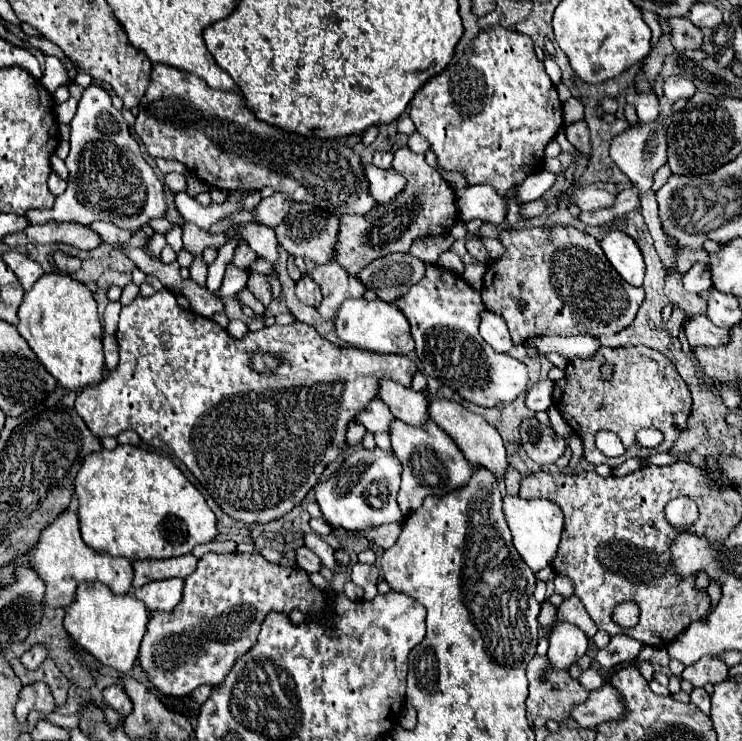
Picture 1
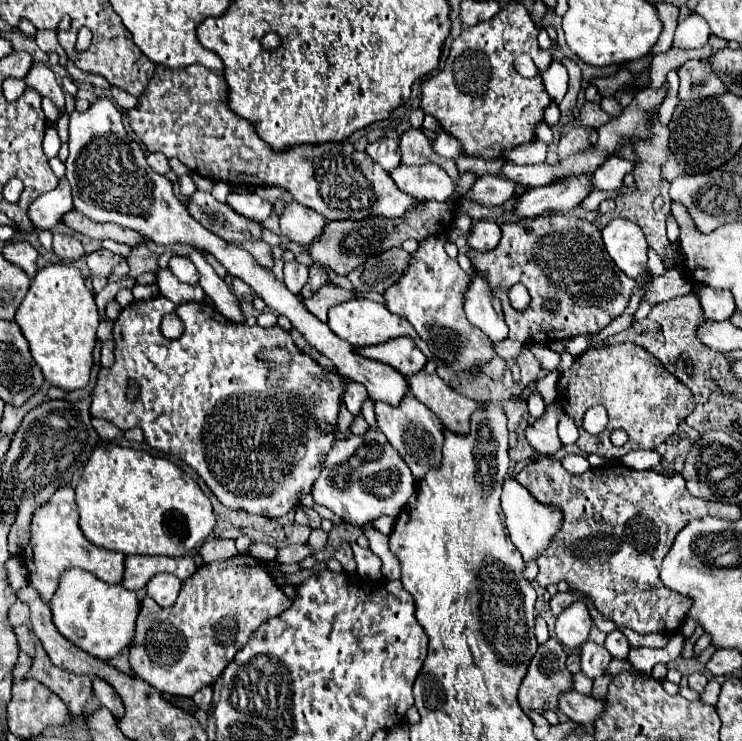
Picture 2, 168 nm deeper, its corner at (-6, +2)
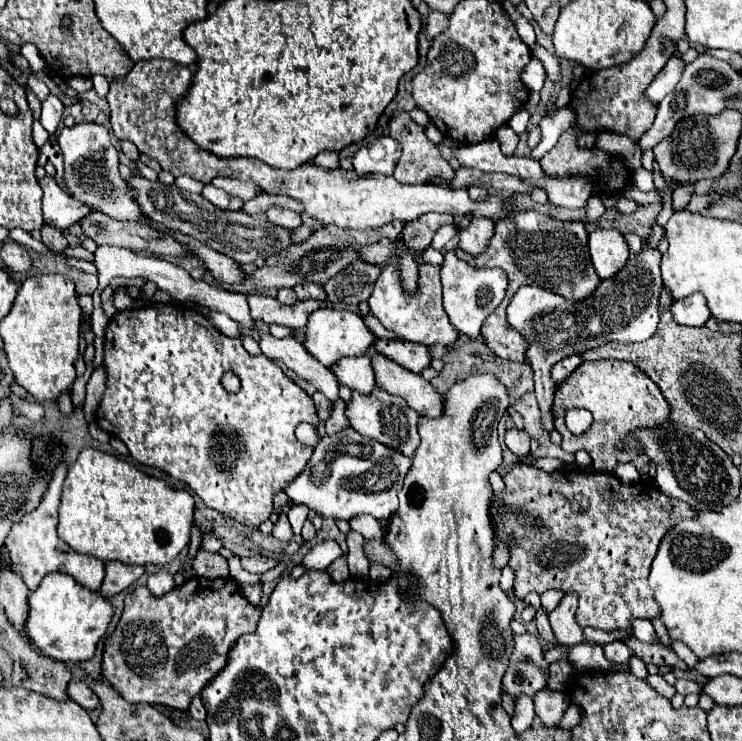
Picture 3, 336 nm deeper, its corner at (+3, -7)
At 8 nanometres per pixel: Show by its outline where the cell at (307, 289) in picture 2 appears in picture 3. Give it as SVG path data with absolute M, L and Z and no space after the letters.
M304 283L304 285L294 287L294 291L296 291L296 295L298 295L300 301L304 301L304 299L326 301L326 291L324 291L324 287L318 285L318 283Z

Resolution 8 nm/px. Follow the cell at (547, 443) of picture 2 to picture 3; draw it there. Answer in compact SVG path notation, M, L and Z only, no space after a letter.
M512 427L512 429L506 431L504 441L506 441L506 447L508 447L512 453L516 453L518 457L530 453L530 435L528 435L526 431L520 431L520 429Z

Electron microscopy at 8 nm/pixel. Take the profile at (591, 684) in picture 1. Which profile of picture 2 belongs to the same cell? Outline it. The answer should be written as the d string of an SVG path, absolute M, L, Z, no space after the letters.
M579 672L579 674L573 676L573 690L581 692L581 694L591 694L591 690L593 690L593 680L587 678L583 672Z

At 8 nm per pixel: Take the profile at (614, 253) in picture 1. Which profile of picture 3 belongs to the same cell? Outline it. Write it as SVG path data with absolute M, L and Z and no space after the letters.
M594 229L588 235L588 251L600 279L616 275L630 255L622 233L616 229Z

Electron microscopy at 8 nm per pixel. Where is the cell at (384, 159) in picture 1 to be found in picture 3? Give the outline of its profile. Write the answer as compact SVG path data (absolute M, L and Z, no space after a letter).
M382 135L374 139L372 143L364 145L354 157L352 165L358 175L372 175L372 173L382 173L382 175L392 175L398 159L400 159L402 147L396 139L390 135Z

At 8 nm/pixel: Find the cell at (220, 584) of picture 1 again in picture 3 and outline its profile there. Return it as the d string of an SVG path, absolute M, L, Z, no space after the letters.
M194 577L190 581L186 581L184 585L172 589L170 593L162 595L162 597L154 597L150 595L148 587L136 587L132 593L126 595L124 599L124 611L122 611L122 617L120 617L120 623L116 625L114 633L106 639L104 643L104 653L102 653L102 677L130 703L150 703L150 705L166 705L166 707L174 707L174 709L180 709L180 711L188 711L190 707L190 701L192 697L196 697L208 683L210 679L222 671L222 667L226 665L226 657L228 657L228 649L236 643L236 639L244 633L252 633L258 625L258 619L260 619L260 609L250 605L244 595L240 593L238 585L232 581L232 579L200 579L200 577Z

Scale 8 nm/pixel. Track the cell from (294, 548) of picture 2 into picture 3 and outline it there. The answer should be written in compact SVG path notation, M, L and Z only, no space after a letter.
M242 557L240 561L242 561L242 569L246 569L248 573L264 573L278 565L274 559L266 559L266 557Z

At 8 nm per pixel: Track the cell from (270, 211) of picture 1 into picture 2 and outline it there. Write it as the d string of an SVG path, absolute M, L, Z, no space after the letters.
M233 192L227 196L227 204L237 214L243 214L245 218L255 218L255 222L265 222L273 212L273 204L253 192L247 192L247 194Z

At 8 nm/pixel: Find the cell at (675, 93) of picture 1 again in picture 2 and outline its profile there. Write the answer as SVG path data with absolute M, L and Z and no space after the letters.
M689 60L679 70L679 98L681 100L695 100L707 98L715 94L723 94L725 86L719 76L707 66L705 60Z

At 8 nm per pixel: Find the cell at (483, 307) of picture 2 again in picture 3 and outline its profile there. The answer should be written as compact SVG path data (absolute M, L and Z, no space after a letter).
M454 251L444 253L444 263L440 265L440 281L442 281L442 295L444 295L444 309L450 317L450 323L458 333L478 337L484 319L494 311L506 291L506 273L502 269L478 269L462 259L456 257Z

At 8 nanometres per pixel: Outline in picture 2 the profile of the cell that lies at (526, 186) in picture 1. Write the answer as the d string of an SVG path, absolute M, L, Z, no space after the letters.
M481 176L471 190L467 190L467 200L481 206L503 206L509 198L517 194L517 188L511 180L499 176Z

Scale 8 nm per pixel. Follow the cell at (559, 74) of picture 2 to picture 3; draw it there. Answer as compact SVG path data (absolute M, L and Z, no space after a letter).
M532 55L530 63L526 65L526 71L522 71L522 83L526 83L526 87L530 91L540 91L542 85L544 85L544 79L546 79L546 71L544 71L544 65L540 59L536 59Z

